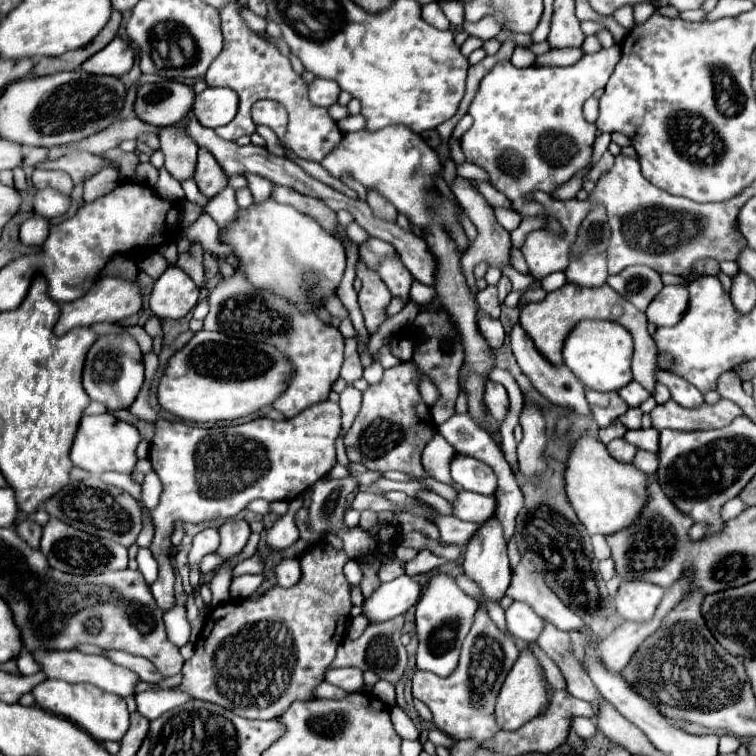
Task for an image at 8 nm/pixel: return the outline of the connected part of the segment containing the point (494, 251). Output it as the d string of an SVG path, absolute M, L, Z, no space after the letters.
M457 176L455 182L451 184L451 190L453 194L457 196L461 208L465 210L465 214L471 218L471 222L477 226L477 238L473 240L471 248L463 254L461 258L461 268L465 272L465 278L467 278L467 284L471 288L471 292L475 294L475 276L473 276L473 268L479 264L479 262L487 262L489 266L495 266L495 268L503 268L509 264L509 258L511 258L511 236L509 232L495 220L493 216L493 208L485 202L485 198L479 196L479 192L469 184L469 180Z

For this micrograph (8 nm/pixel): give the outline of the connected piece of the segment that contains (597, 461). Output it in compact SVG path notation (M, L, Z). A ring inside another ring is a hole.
M589 436L581 438L575 444L567 460L565 490L569 502L573 504L581 524L585 524L589 534L611 536L615 532L633 526L639 520L649 500L647 484L649 484L649 476L645 472L637 470L633 464L617 462L615 458L609 456L605 444Z

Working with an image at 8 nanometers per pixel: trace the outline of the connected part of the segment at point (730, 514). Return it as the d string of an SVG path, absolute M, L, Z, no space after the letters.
M729 500L729 504L725 504L725 508L721 510L721 516L725 516L725 520L731 520L735 516L739 516L743 510L747 508L747 504L743 504L743 500Z

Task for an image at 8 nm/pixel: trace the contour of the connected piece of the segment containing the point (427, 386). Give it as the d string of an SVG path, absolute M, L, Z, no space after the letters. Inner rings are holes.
M421 376L421 394L425 396L425 402L433 406L433 400L437 400L437 390L433 388L433 382L427 376Z

